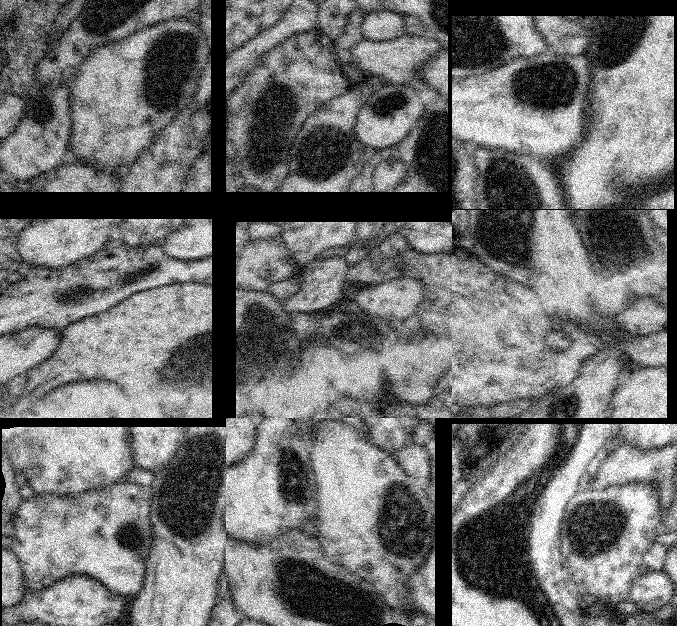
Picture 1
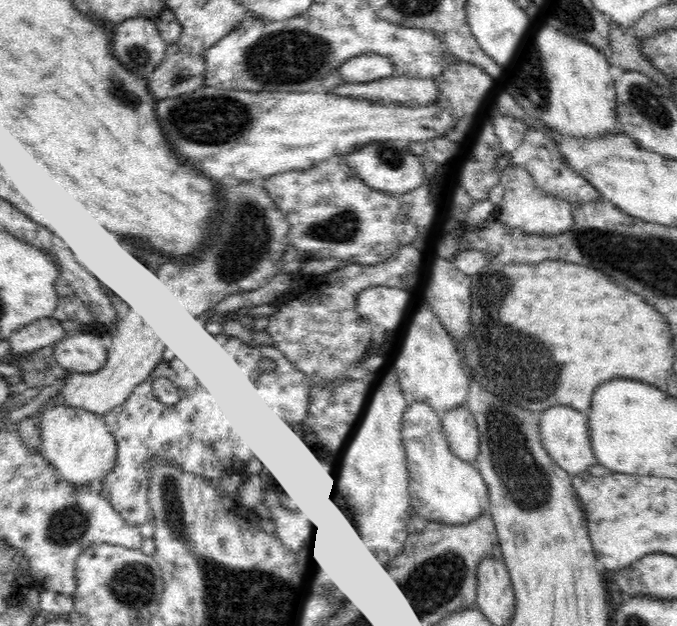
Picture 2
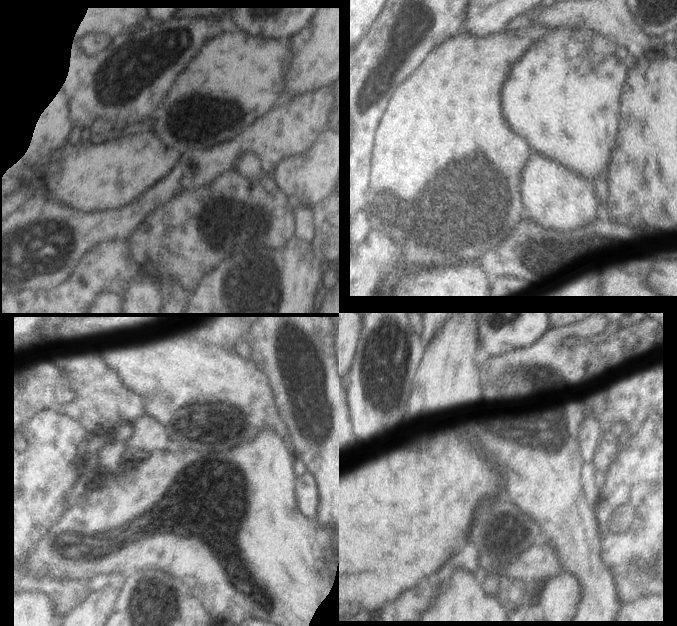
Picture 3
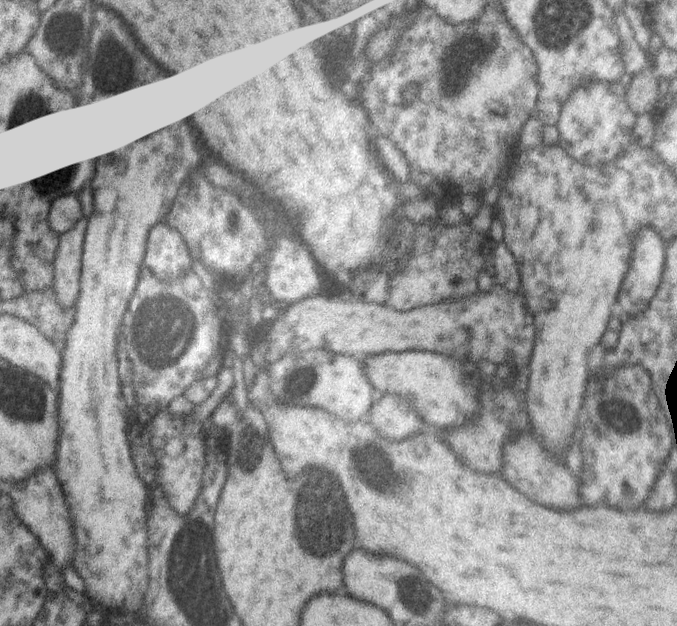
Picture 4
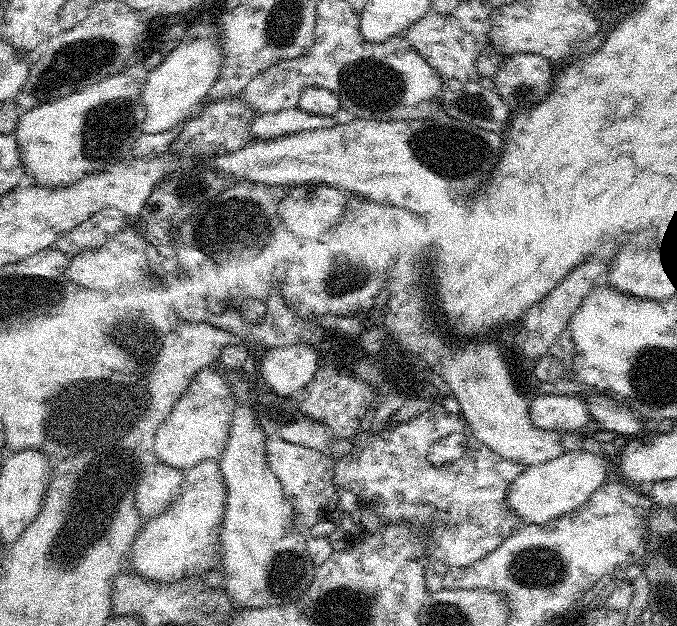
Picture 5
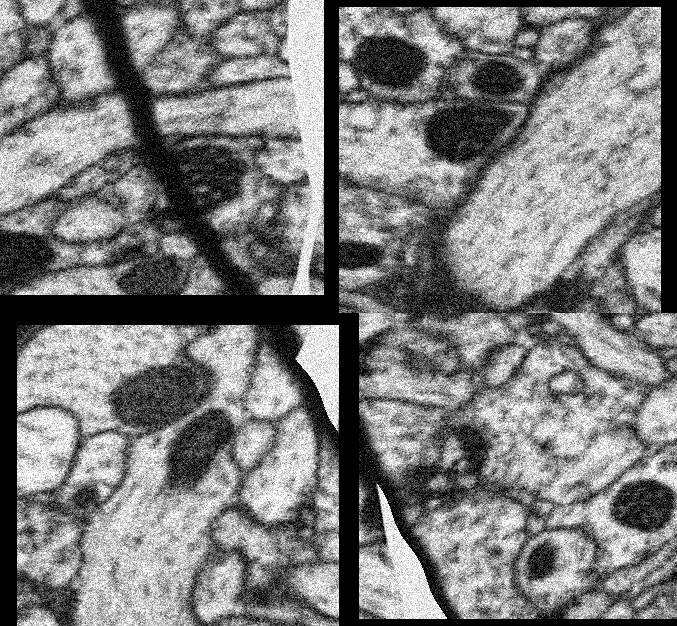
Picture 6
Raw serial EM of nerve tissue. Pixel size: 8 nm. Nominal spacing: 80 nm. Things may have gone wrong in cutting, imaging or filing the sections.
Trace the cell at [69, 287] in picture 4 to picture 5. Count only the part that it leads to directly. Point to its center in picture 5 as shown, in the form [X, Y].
[271, 126]

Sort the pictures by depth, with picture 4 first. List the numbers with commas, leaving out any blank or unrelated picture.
4, 6, 5, 2, 3, 1

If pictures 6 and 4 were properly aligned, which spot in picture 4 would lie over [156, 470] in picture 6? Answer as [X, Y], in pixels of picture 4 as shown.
[401, 519]

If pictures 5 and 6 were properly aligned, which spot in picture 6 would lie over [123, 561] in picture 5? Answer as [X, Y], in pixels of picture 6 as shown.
[221, 510]

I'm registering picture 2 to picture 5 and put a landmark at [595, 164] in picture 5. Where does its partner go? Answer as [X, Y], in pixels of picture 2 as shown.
[61, 117]

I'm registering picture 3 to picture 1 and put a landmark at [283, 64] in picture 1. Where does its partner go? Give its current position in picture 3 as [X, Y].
[179, 218]

